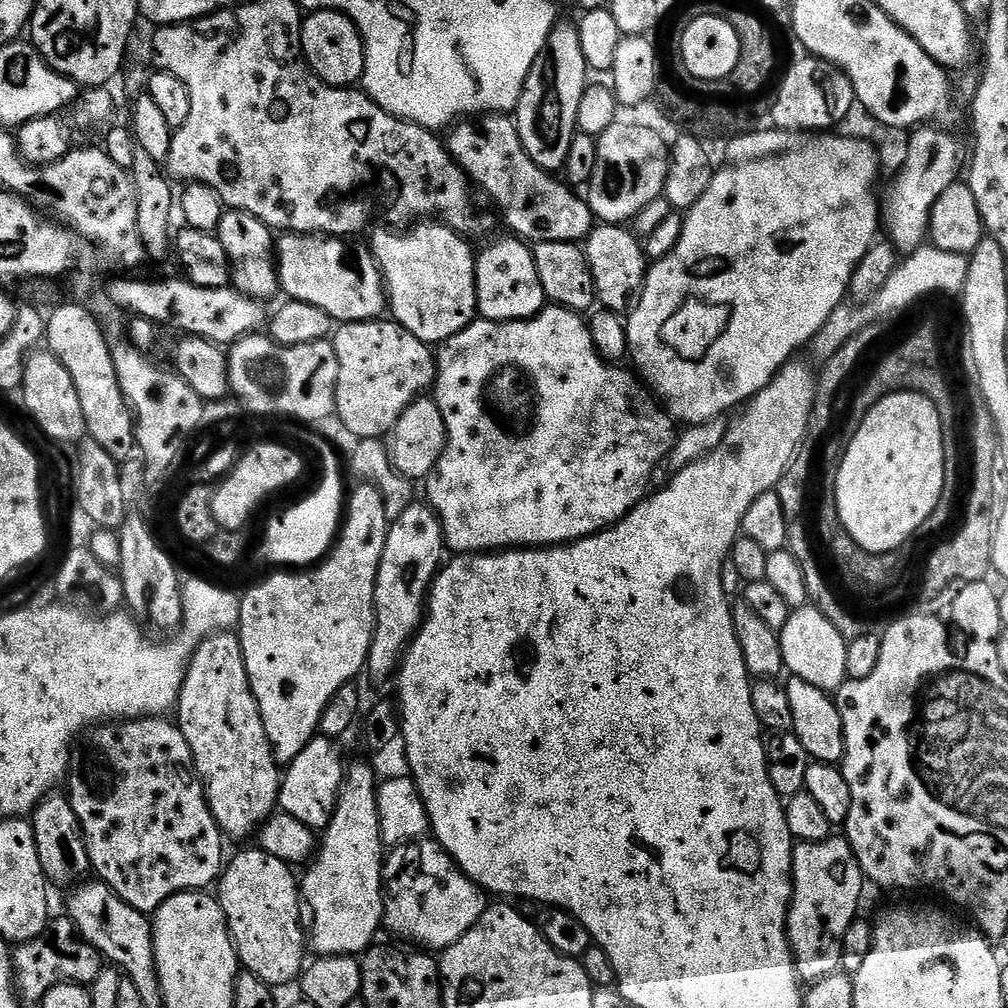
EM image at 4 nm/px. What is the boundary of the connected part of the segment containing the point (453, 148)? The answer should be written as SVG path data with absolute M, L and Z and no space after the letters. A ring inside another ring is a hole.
M485 114L479 118L468 118L457 123L447 133L446 147L450 155L456 159L456 164L467 174L469 181L477 189L480 188L496 203L504 224L509 233L515 234L525 242L545 244L546 242L580 242L587 237L594 227L594 217L587 199L575 196L573 189L567 183L556 181L555 175L539 168L526 154L522 146L522 138L518 138L516 121L508 114Z

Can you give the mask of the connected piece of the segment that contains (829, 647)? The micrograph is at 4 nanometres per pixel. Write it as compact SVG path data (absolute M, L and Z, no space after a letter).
M814 606L793 608L790 618L786 618L786 626L779 630L782 658L787 671L795 679L810 682L810 686L818 686L823 692L835 693L836 689L848 679L846 674L846 650L848 641L834 630L834 622L826 618Z

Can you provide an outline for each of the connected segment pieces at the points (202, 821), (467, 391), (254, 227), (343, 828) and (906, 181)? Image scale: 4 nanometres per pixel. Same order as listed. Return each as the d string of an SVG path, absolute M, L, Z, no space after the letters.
M141 718L139 720L126 720L123 722L104 722L91 730L85 731L79 737L78 743L71 749L68 758L68 771L66 773L66 795L72 801L74 814L80 823L80 831L84 833L84 845L88 851L88 863L91 871L97 872L103 884L122 902L134 906L134 910L145 914L155 913L171 896L179 892L195 892L207 889L208 883L215 881L221 875L222 865L225 863L224 844L222 833L212 811L208 799L204 797L204 785L194 771L192 751L182 734L182 730L168 718Z
M548 306L530 320L501 322L477 318L439 345L435 357L434 399L438 410L442 412L448 440L444 443L444 453L440 455L435 472L427 477L426 500L440 517L445 545L451 551L453 548L453 553L456 554L567 546L574 540L585 540L587 536L595 536L596 533L611 528L640 503L645 495L644 487L648 484L648 475L655 470L659 460L661 463L667 457L678 435L677 429L672 429L672 417L657 403L651 391L627 367L620 368L624 366L602 359L590 338L587 319L581 313L572 312L568 308Z
M229 208L221 218L220 225L215 230L215 235L220 237L222 246L228 255L228 265L232 267L230 280L236 291L243 294L243 296L249 296L261 302L268 302L272 295L277 295L280 292L280 275L276 269L277 241L274 239L273 229L267 228L262 221L254 218L254 214Z
M353 763L347 765L340 781L340 796L336 800L336 809L332 812L328 827L323 829L319 837L314 859L307 865L308 873L305 874L304 880L302 876L298 884L303 907L307 915L308 912L312 915L310 948L311 951L312 948L316 951L317 957L356 956L363 953L375 941L372 939L375 938L376 931L381 931L382 928L384 910L381 884L386 845L384 839L380 837L376 772L377 769L371 763L367 768L355 768Z
M921 126L911 133L906 164L895 173L893 180L896 181L888 197L882 200L882 220L888 223L887 239L900 254L911 254L925 247L938 198L942 198L942 194L961 179L966 168L966 144L940 128L943 127Z

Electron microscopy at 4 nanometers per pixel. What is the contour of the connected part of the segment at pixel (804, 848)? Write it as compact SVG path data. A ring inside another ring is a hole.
M829 838L822 842L797 843L792 849L792 907L788 910L788 947L796 962L796 972L801 981L815 982L841 971L842 938L857 919L860 895L864 892L866 877L858 866L858 858L847 839Z

